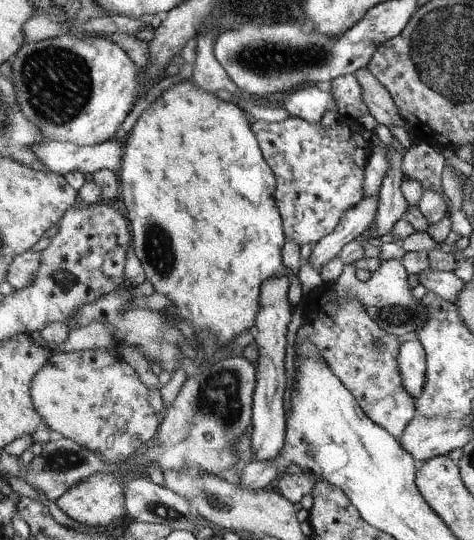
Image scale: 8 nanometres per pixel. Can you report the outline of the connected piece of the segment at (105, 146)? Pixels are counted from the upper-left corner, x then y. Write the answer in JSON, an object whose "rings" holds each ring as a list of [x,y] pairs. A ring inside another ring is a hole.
{"rings":[[[46,139],[31,146],[46,169],[64,175],[68,172],[90,173],[102,169],[118,172],[124,141],[110,139],[100,145],[81,147],[69,142]]]}

